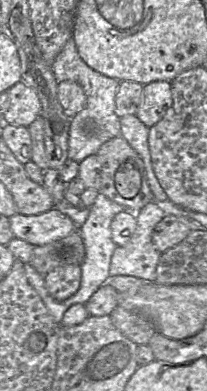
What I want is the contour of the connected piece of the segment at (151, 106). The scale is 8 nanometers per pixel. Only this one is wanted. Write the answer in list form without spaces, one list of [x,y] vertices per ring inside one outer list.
[[[171,82],[145,84],[136,116],[148,127],[161,121],[173,105]]]

